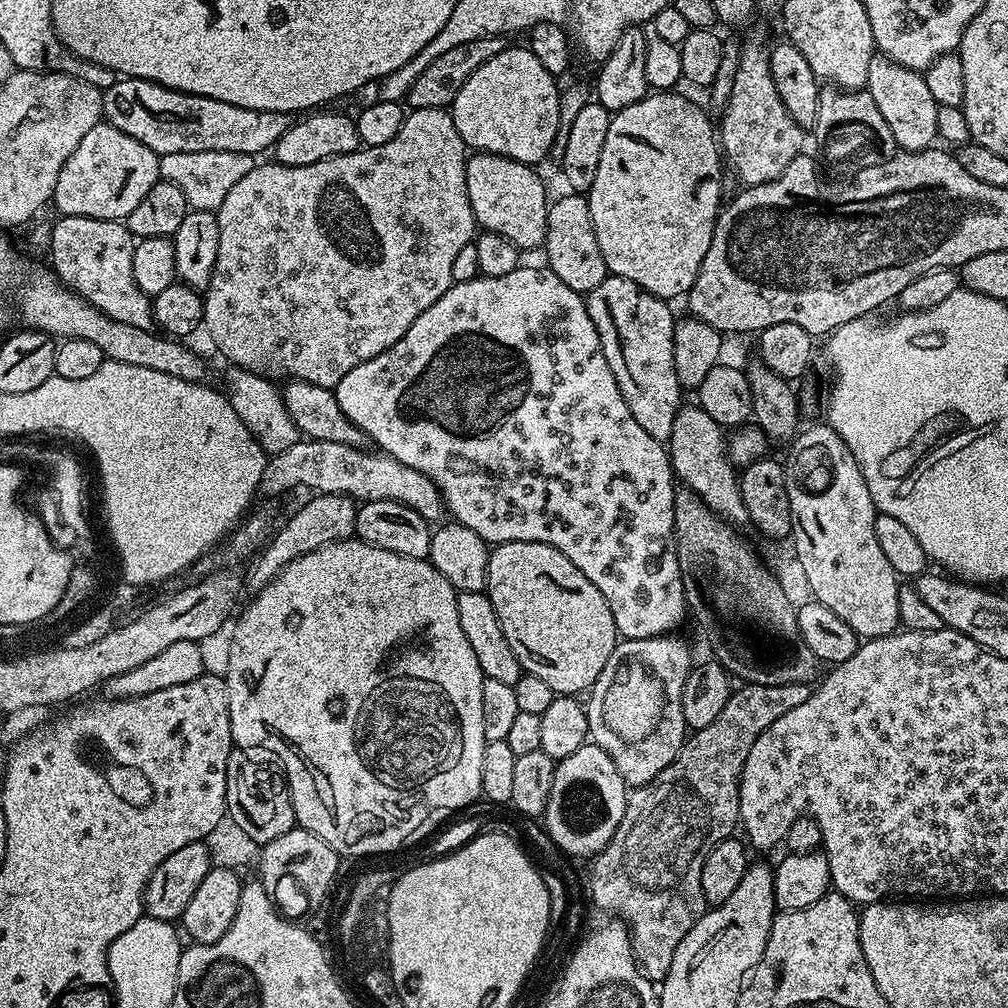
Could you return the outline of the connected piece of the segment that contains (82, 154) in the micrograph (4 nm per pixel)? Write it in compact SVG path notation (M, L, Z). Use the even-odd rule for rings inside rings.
M101 122L78 142L74 154L66 158L62 174L54 186L51 203L60 216L85 216L103 220L127 221L130 210L146 198L150 186L160 178L160 157L150 146L142 146L138 138L122 134L113 124Z

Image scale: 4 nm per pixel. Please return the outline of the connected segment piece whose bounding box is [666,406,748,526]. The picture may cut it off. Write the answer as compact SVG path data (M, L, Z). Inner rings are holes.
M698 406L681 407L680 413L674 418L674 430L666 442L666 447L675 479L683 487L698 494L712 512L717 512L721 518L733 525L740 526L740 523L747 521L748 511L742 502L738 472L728 458L725 429L718 422L714 422L714 418L706 414L706 410Z

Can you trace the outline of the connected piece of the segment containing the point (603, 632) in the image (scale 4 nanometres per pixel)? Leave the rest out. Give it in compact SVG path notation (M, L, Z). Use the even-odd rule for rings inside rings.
M542 542L495 545L489 551L488 563L490 583L486 591L494 606L494 614L498 614L502 634L506 634L506 642L510 642L510 650L518 654L521 669L534 674L534 678L542 678L542 682L552 687L553 693L587 693L602 674L618 643L614 614L610 614L606 598L602 598L602 590L598 590L598 586L594 586L594 582L590 582L590 578L566 558L566 554Z

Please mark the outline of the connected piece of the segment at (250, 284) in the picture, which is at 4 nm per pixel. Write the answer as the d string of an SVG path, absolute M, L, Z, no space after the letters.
M443 108L411 109L405 115L398 134L394 134L390 142L382 142L382 146L361 146L350 154L310 162L310 166L257 163L246 178L241 178L231 188L230 194L226 194L226 202L222 202L222 206L215 211L218 218L218 258L203 293L202 325L203 331L208 331L213 346L229 360L229 365L272 378L284 376L330 389L335 389L336 384L342 382L350 370L354 370L354 366L382 354L382 350L390 350L390 346L394 346L394 342L398 342L398 338L402 338L402 334L414 326L414 318L418 318L422 310L430 310L430 306L434 306L434 302L438 302L438 298L442 298L442 294L452 287L454 257L462 251L462 246L473 243L477 235L474 210L466 194L467 165L466 145L454 127L451 111Z

